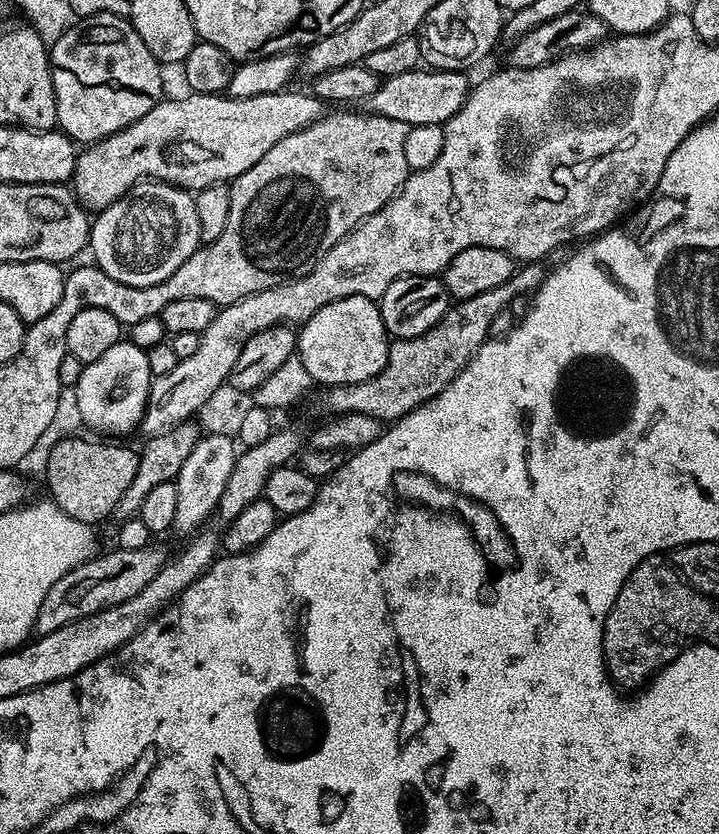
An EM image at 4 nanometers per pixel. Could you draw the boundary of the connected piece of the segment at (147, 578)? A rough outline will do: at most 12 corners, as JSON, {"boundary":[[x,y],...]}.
{"boundary":[[157,546],[72,568],[46,594],[36,636],[134,598],[162,570]]}

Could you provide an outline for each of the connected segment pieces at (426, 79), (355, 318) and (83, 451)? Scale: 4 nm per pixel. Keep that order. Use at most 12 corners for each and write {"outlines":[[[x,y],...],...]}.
{"outlines":[[[460,70],[381,79],[373,116],[447,124],[466,102]],[[347,296],[298,332],[317,385],[374,378],[390,337],[377,301]],[[68,436],[48,452],[52,503],[83,524],[115,513],[135,447]]]}

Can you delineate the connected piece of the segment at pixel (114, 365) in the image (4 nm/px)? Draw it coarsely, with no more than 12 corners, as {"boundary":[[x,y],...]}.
{"boundary":[[131,340],[85,365],[74,395],[83,422],[134,432],[153,379]]}

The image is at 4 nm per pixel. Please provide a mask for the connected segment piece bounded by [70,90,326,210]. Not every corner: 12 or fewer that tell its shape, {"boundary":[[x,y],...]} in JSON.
{"boundary":[[308,90],[163,99],[85,147],[99,210],[149,178],[231,182],[325,115]]}

